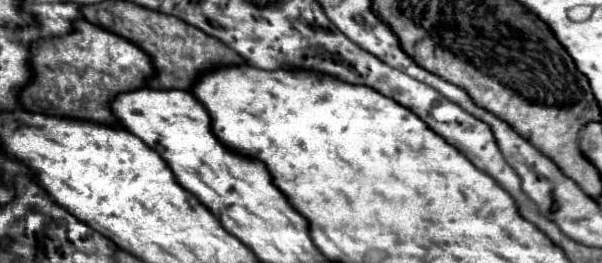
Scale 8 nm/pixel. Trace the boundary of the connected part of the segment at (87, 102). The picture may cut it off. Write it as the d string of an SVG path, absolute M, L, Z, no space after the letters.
M84 19L74 23L70 35L38 41L32 47L32 71L34 81L18 95L24 109L108 127L120 127L110 107L114 97L146 87L148 77L154 73L150 57L140 47Z

